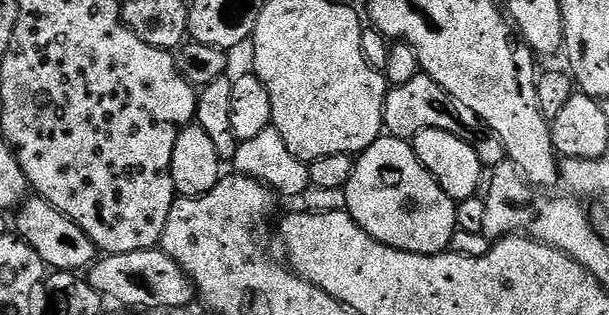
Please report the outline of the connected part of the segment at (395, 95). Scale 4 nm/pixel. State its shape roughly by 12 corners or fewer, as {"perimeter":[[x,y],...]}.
{"perimeter":[[432,77],[386,93],[385,131],[422,128],[464,138],[483,169],[506,160],[504,142]]}

